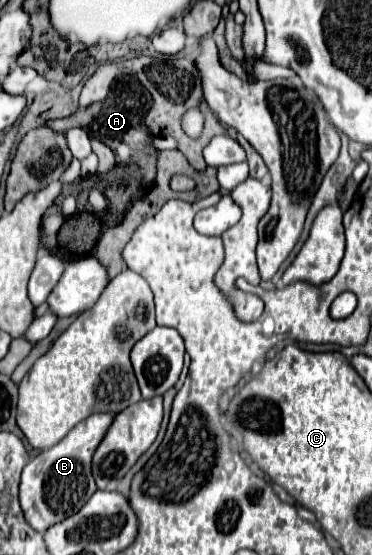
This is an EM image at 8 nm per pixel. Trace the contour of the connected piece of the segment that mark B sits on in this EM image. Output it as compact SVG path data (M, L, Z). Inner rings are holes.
M98 412L88 416L88 420L76 424L76 428L72 428L64 440L48 450L42 450L26 464L20 480L20 504L28 524L34 530L46 532L50 526L76 514L98 490L92 476L92 456L110 430L114 418L116 412Z

